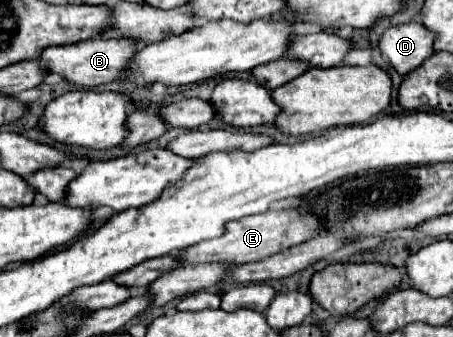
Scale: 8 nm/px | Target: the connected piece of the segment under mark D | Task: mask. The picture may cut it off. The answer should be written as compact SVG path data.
M417 22L391 26L379 38L379 50L387 62L405 76L433 54L433 32Z

